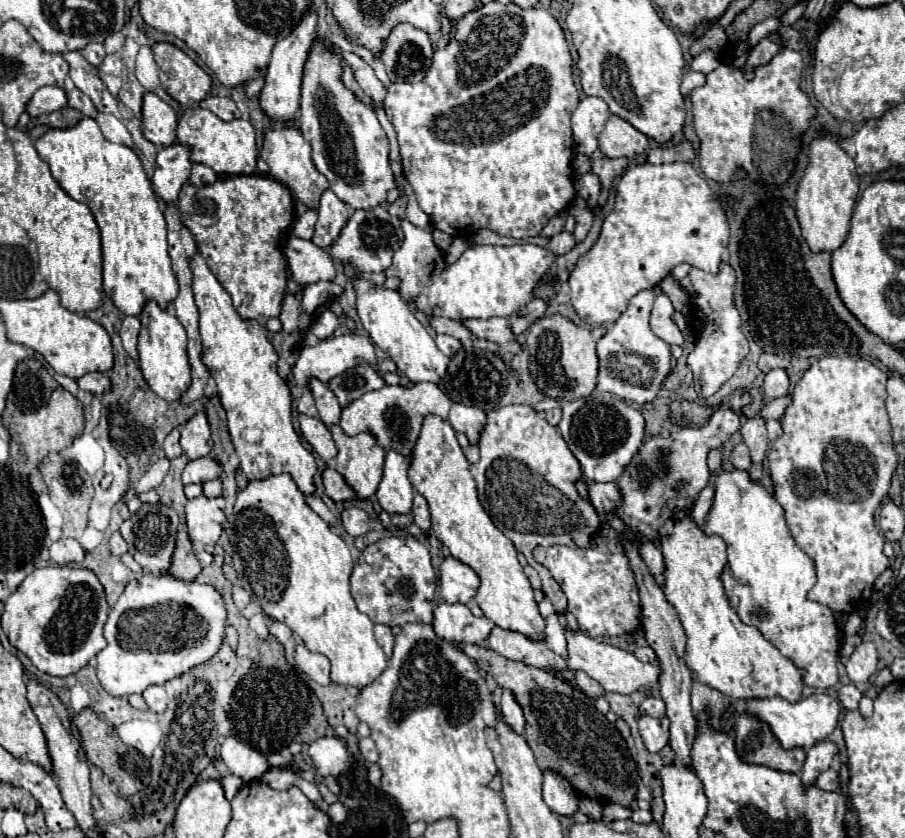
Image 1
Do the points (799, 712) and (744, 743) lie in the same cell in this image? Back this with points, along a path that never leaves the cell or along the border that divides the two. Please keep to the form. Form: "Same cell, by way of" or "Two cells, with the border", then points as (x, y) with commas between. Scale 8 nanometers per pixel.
Two cells, with the border (741, 714), (750, 715), (753, 719), (766, 723), (773, 732), (774, 738), (777, 738), (779, 745), (783, 749), (801, 748), (806, 752)

